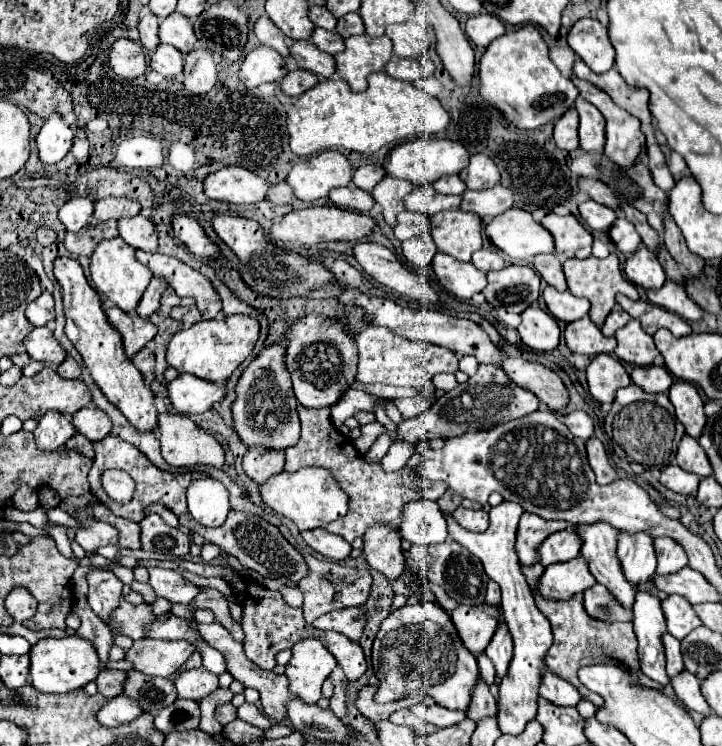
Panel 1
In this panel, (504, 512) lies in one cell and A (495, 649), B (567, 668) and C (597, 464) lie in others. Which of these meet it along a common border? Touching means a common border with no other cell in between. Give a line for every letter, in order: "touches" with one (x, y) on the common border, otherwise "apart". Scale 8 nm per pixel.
A: touches (513, 647)
B: touches (550, 627)
C: apart

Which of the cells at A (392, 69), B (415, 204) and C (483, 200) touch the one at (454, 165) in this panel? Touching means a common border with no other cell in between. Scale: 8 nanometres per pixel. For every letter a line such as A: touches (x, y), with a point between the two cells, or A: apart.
A: apart
B: touches (423, 185)
C: apart

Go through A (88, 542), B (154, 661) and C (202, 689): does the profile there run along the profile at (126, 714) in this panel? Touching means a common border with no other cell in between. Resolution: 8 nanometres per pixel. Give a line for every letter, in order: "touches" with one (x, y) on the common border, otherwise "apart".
A: apart
B: apart
C: apart

